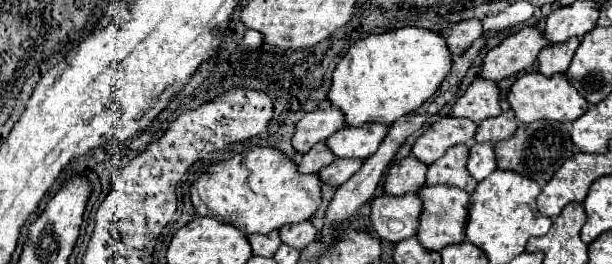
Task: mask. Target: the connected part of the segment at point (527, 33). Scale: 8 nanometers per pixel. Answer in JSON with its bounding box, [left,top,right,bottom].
[482,26,546,82]

